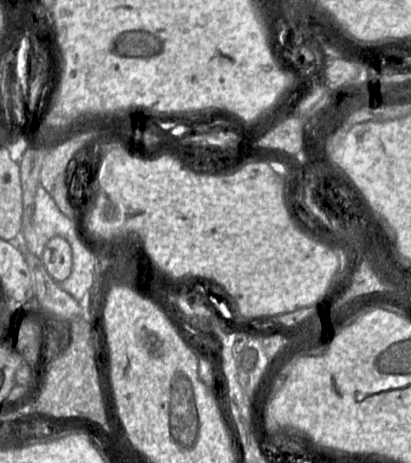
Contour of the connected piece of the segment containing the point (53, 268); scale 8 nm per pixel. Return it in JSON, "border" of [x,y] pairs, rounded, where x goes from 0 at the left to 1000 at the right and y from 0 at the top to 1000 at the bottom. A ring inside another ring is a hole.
{"border":[[[127,512],[109,529],[102,551],[105,568],[136,609],[168,598],[175,581],[175,542],[161,516]]]}

